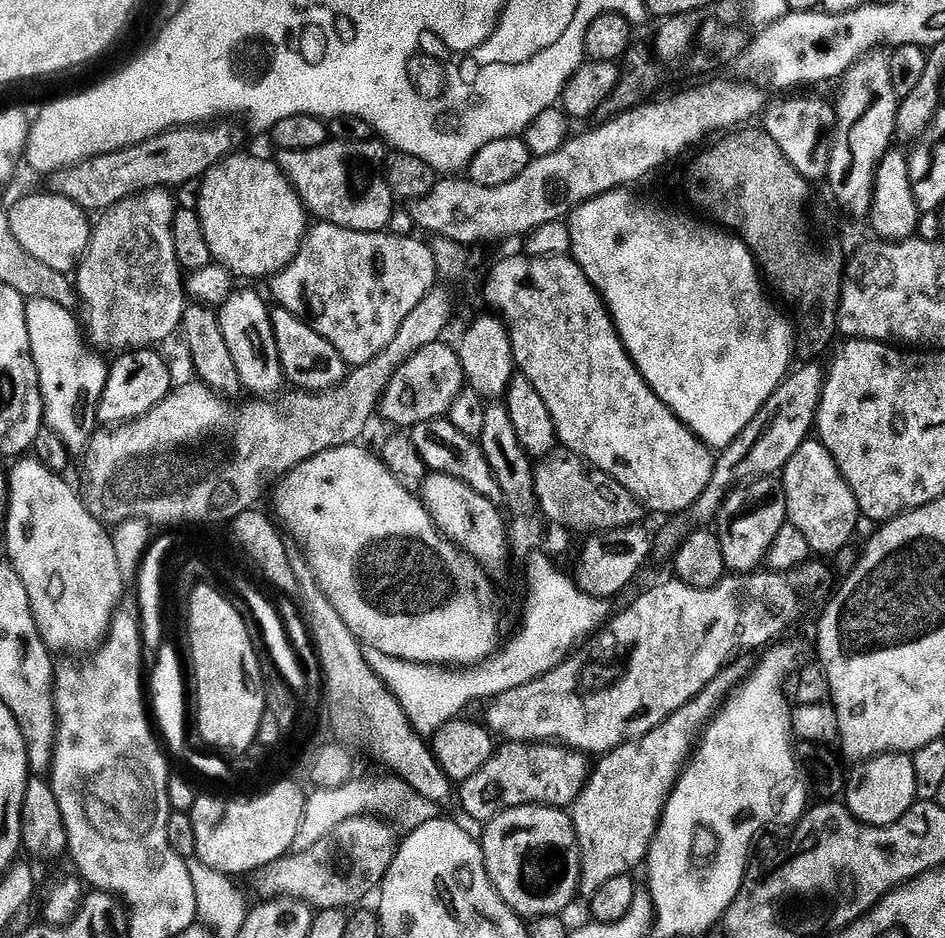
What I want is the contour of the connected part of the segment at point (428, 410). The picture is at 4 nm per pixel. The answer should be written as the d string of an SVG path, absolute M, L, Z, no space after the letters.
M437 342L418 350L408 364L404 364L390 378L386 394L380 400L379 415L385 416L400 430L411 430L416 424L427 420L438 420L449 415L451 408L461 392L466 388L464 367L460 361L459 351L445 342Z

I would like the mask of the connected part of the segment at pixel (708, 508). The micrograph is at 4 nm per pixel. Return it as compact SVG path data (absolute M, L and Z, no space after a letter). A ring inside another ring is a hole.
M808 364L802 367L800 370L795 369L792 373L789 373L787 379L780 384L778 390L767 400L766 406L757 414L749 426L746 426L742 434L735 439L735 442L728 448L723 449L719 456L713 463L713 469L711 474L711 480L706 486L706 490L699 495L690 507L687 513L681 513L671 517L670 522L666 523L657 534L653 537L653 553L658 558L671 559L676 551L683 544L685 538L691 535L694 526L706 526L706 524L712 521L716 514L719 512L726 492L738 485L739 482L752 482L763 478L768 478L768 475L776 473L776 475L783 471L785 465L789 463L795 456L804 441L807 440L813 426L815 425L816 412L820 407L821 391L824 388L824 378L826 375L825 369L820 368L816 364Z

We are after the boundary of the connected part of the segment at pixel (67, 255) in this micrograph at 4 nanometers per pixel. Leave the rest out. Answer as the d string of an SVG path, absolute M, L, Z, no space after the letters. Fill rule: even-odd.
M47 195L24 196L13 208L9 207L10 230L14 230L14 238L22 242L22 250L26 250L26 254L34 254L38 262L46 262L50 270L68 274L80 264L87 251L93 225L88 222L89 213L74 202L64 196Z

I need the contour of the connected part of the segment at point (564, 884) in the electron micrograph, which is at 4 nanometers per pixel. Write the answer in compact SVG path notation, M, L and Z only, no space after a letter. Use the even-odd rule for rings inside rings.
M514 807L487 821L482 847L492 885L521 918L559 916L580 891L580 846L571 817L557 808Z

